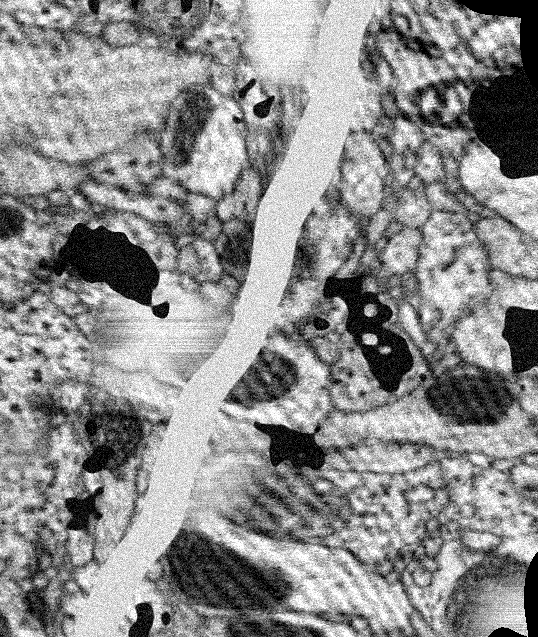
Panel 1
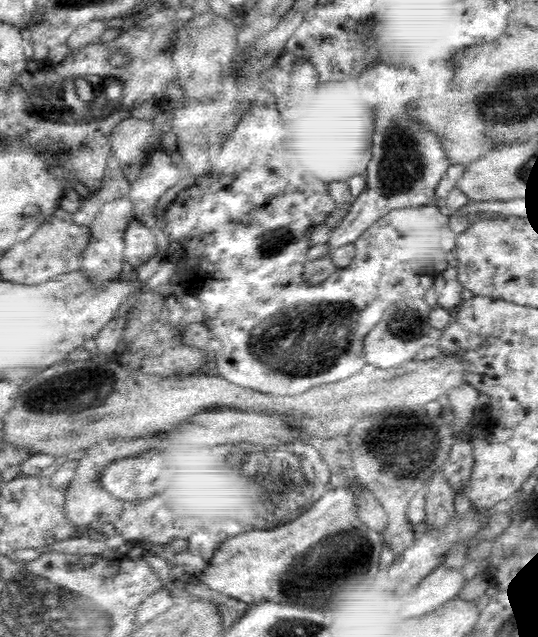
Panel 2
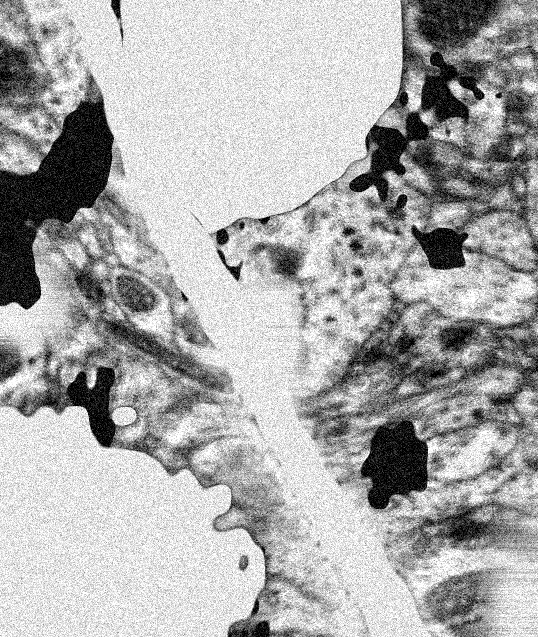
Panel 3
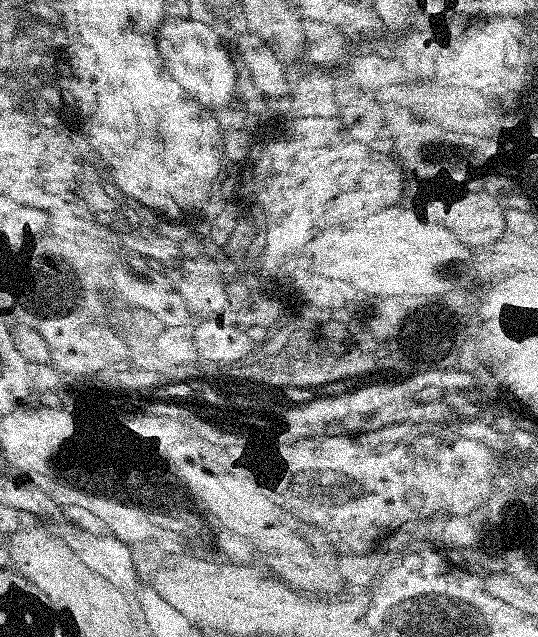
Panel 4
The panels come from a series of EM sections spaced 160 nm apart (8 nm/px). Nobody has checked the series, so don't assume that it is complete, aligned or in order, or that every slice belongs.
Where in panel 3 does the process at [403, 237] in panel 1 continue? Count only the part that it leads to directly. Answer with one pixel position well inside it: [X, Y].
[449, 215]

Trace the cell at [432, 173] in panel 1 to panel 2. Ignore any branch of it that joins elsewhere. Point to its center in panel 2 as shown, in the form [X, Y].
[130, 139]

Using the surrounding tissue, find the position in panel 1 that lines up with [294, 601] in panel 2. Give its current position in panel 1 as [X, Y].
[255, 598]

